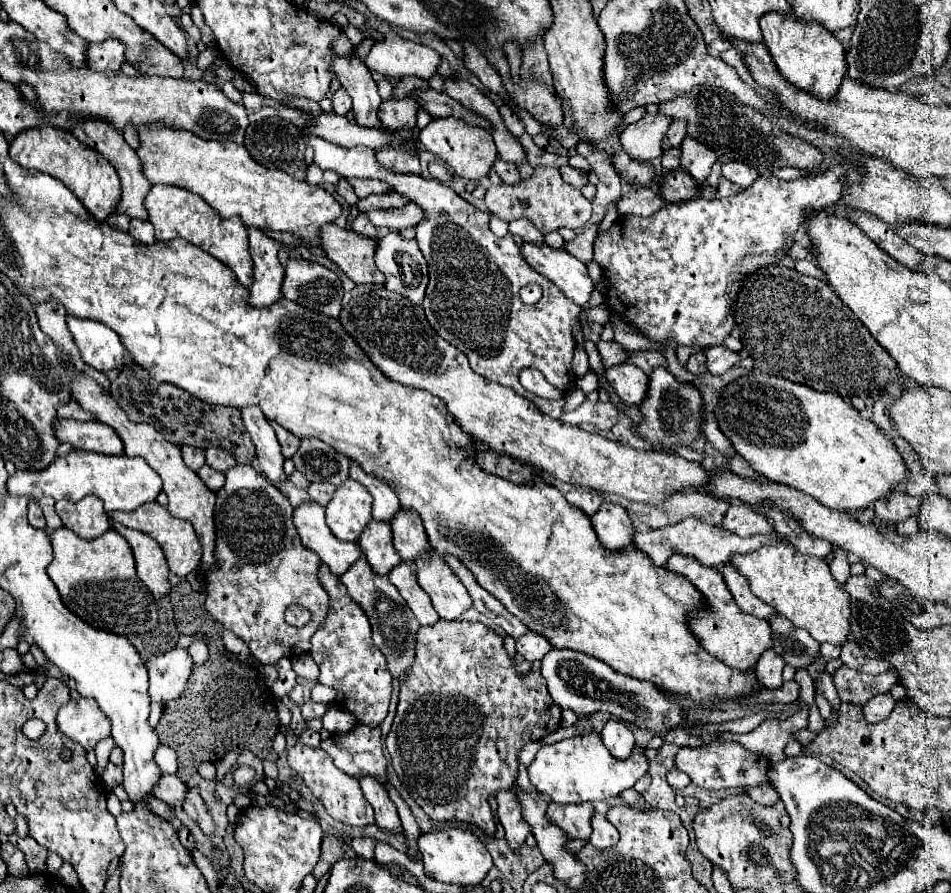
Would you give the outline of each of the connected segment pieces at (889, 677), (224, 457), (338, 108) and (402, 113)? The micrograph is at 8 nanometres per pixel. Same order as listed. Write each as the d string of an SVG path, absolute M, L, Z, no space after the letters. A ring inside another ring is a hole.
M843 665L833 675L833 683L837 685L841 701L853 705L865 705L871 697L879 693L889 693L893 685L899 683L899 675L893 669L885 671L883 675L869 675Z
M219 447L205 449L205 457L207 457L207 465L221 473L231 469L233 465L237 465L237 459L233 459L233 455L229 455L229 451L221 451Z
M339 87L339 89L333 93L331 101L333 101L333 111L335 111L337 115L347 115L347 113L351 111L351 97L347 95L347 91L345 91L343 87Z
M389 97L379 105L379 119L383 125L391 131L397 131L401 127L413 127L417 121L417 103L413 97L403 97L403 99L393 99Z

